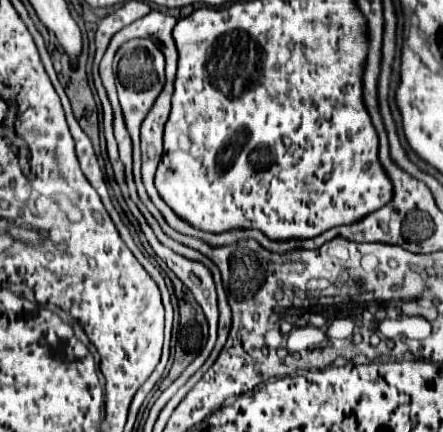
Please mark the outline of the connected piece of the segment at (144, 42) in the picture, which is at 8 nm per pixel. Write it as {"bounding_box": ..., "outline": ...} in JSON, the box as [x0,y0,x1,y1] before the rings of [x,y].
{"bounding_box":[114,38,164,166],"outline":[[[136,38],[126,42],[114,58],[114,70],[116,70],[116,88],[118,88],[118,98],[124,110],[124,120],[128,126],[128,132],[132,136],[134,142],[134,166],[136,166],[136,158],[140,156],[140,126],[144,122],[144,118],[148,116],[148,110],[152,108],[152,102],[156,102],[156,98],[160,96],[160,90],[164,88],[164,54],[158,50],[158,46],[148,40],[148,38]]]}

